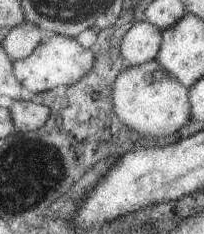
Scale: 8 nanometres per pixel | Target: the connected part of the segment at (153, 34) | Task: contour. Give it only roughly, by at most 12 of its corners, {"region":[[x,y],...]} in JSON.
{"region":[[141,22],[124,37],[131,66],[157,60],[163,31]]}

